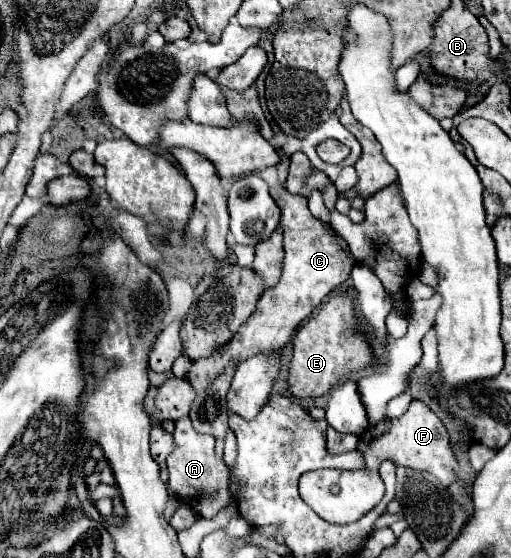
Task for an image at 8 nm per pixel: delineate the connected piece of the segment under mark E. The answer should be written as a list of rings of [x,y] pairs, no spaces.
[[[346,294],[330,296],[320,310],[298,328],[294,340],[294,354],[288,368],[288,390],[294,398],[318,398],[332,390],[350,374],[374,366],[378,360],[372,354],[364,332],[358,326],[352,298]]]

